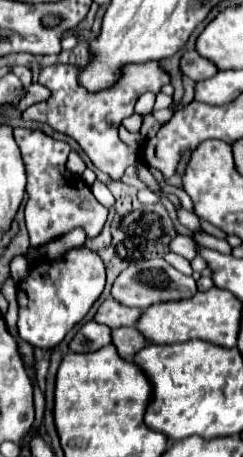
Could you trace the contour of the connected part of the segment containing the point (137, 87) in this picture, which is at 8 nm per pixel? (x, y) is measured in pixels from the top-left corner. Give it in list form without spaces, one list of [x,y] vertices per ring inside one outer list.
[[[149,61],[143,65],[129,65],[123,71],[121,81],[111,87],[109,91],[101,93],[87,93],[79,83],[77,83],[77,73],[81,67],[75,65],[51,65],[41,71],[39,83],[51,89],[51,99],[43,103],[35,103],[25,109],[25,121],[37,121],[37,123],[47,123],[55,131],[61,131],[69,137],[73,137],[81,149],[89,155],[91,163],[111,175],[115,181],[121,179],[125,167],[133,165],[137,161],[137,151],[129,149],[117,135],[117,127],[121,119],[133,115],[135,101],[145,93],[153,91],[159,93],[163,85],[169,83],[169,73],[161,65],[161,61]]]

